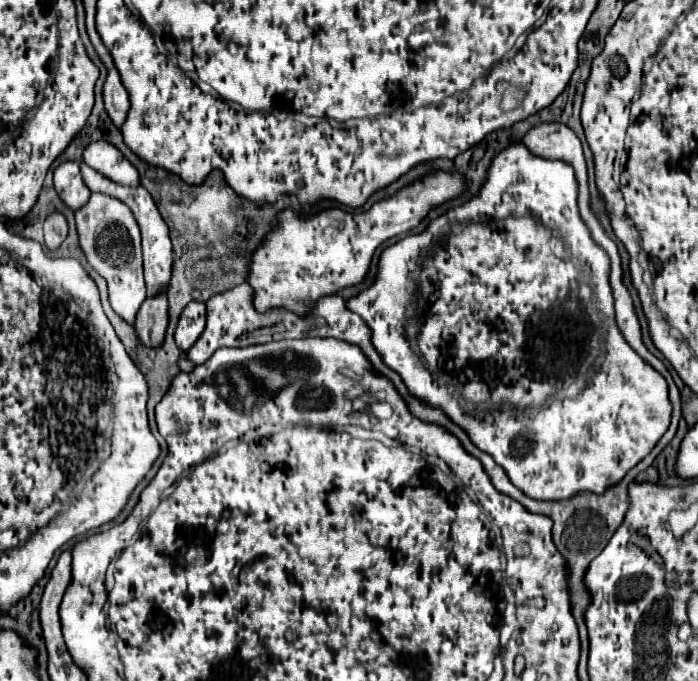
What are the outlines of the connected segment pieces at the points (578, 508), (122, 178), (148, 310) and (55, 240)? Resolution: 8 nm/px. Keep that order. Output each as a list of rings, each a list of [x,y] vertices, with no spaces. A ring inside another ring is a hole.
[[[411,393],[403,395],[403,399],[407,401],[407,405],[409,405],[409,409],[411,409],[413,415],[417,415],[417,417],[423,419],[423,421],[439,423],[439,425],[443,425],[445,429],[449,429],[453,435],[457,435],[457,437],[461,439],[463,447],[465,447],[473,457],[477,457],[477,459],[483,463],[487,475],[491,477],[491,481],[495,483],[495,487],[497,487],[501,493],[505,493],[505,495],[509,495],[509,497],[513,497],[513,499],[519,499],[519,503],[525,505],[529,511],[545,513],[545,515],[549,515],[549,517],[555,521],[555,525],[553,525],[553,541],[555,541],[557,549],[561,551],[561,555],[565,557],[565,561],[567,561],[569,567],[571,567],[571,581],[569,581],[569,583],[571,583],[571,593],[573,593],[571,599],[573,599],[573,603],[575,603],[575,605],[573,605],[573,615],[575,615],[575,619],[577,619],[577,617],[581,615],[581,611],[587,611],[587,609],[583,609],[583,607],[587,605],[587,599],[589,599],[587,593],[585,593],[585,587],[587,587],[587,585],[585,585],[587,567],[589,567],[589,563],[605,549],[605,545],[609,543],[609,539],[613,537],[613,533],[615,533],[615,531],[619,529],[619,525],[623,523],[625,513],[627,513],[627,487],[629,487],[629,483],[635,479],[637,473],[641,473],[643,469],[647,469],[647,467],[653,463],[653,459],[663,451],[663,447],[673,439],[673,435],[675,435],[675,431],[677,431],[679,417],[681,417],[679,411],[673,415],[667,433],[659,439],[659,443],[655,445],[655,449],[653,449],[641,463],[637,463],[619,483],[615,483],[615,487],[609,487],[607,493],[603,493],[603,495],[575,495],[575,499],[567,499],[567,503],[539,503],[537,499],[527,499],[527,495],[523,495],[523,491],[517,491],[517,487],[507,479],[505,471],[491,459],[491,455],[487,455],[485,451],[479,451],[479,449],[471,443],[469,435],[463,433],[461,427],[455,425],[455,423],[445,415],[443,409],[429,407],[429,405],[423,403],[419,397],[413,397]]]
[[[107,141],[89,143],[83,151],[83,161],[97,169],[99,173],[107,175],[111,181],[121,185],[139,185],[139,175],[135,167],[127,161],[127,157]]]
[[[155,295],[151,299],[145,299],[135,321],[135,331],[139,339],[149,345],[157,347],[163,343],[165,329],[167,329],[167,295]]]
[[[53,211],[45,219],[43,229],[45,229],[45,245],[49,249],[57,249],[63,243],[63,239],[67,237],[67,219],[65,219],[65,215],[59,213],[59,211]]]

